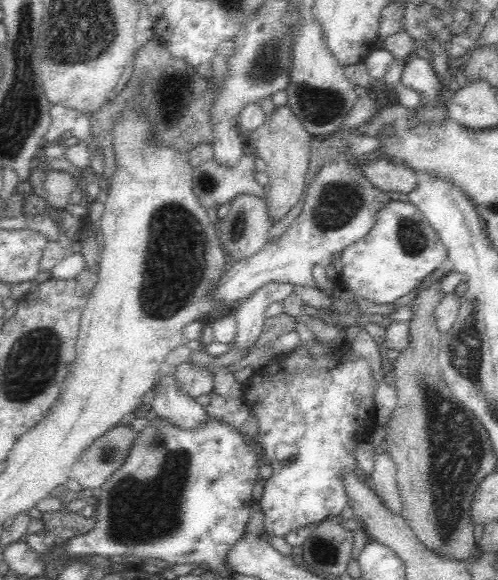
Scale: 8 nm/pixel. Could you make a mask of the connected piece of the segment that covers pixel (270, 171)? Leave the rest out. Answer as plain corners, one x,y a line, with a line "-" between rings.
275,105
271,116
267,116
264,123
257,130
244,134
244,141
248,148
253,149
258,157
258,162
266,164
267,174
270,179
265,186
266,206
270,222
285,217
287,212
299,203
305,174
309,161
311,134
299,122
292,109
286,105

